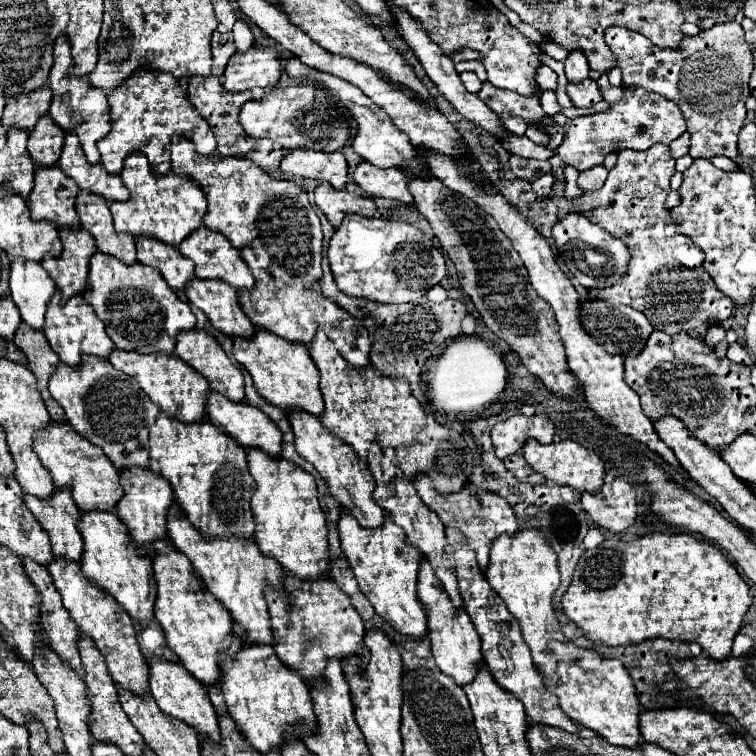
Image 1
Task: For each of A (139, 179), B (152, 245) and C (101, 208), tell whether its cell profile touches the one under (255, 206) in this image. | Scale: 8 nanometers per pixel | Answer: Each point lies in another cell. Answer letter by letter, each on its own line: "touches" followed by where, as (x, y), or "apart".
A: touches (200, 189)
B: apart
C: apart

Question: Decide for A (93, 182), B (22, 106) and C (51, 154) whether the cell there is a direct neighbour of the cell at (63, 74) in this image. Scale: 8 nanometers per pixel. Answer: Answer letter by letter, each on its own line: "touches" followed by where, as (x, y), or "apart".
A: touches (82, 148)
B: touches (51, 98)
C: touches (56, 123)

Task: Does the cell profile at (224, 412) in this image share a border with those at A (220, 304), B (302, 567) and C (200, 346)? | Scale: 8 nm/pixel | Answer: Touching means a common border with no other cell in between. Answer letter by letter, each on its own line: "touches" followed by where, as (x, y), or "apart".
A: apart
B: touches (263, 451)
C: touches (226, 396)

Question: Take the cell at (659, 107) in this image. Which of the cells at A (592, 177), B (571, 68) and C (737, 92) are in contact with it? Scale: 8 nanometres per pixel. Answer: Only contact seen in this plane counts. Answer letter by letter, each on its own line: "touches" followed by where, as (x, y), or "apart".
A: touches (591, 167)
B: apart
C: touches (664, 97)

